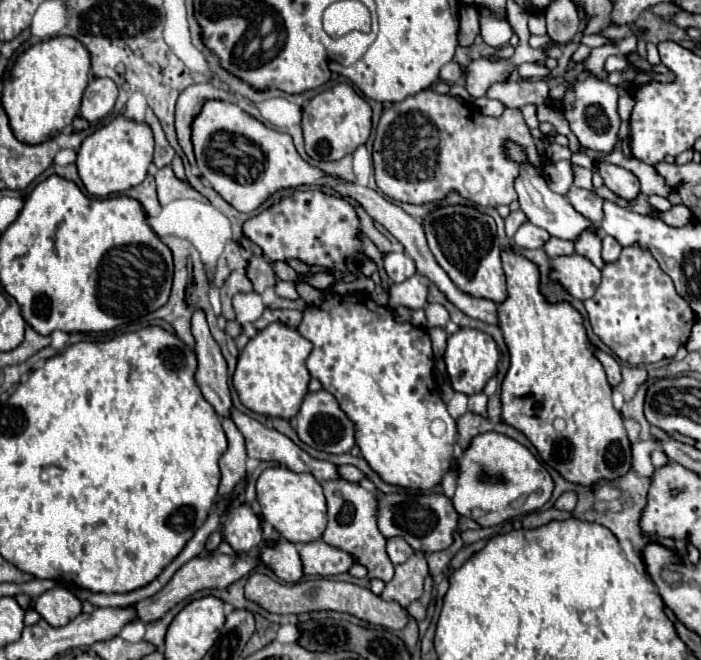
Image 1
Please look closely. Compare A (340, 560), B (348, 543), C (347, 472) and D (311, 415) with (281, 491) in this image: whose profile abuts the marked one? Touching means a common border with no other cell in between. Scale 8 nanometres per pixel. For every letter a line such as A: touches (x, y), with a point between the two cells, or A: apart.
A: touches (309, 541)
B: touches (326, 510)
C: apart
D: apart

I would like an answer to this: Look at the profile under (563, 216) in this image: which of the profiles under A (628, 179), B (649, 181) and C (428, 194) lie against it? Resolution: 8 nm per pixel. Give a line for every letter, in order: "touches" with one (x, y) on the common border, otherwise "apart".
A: apart
B: apart
C: touches (519, 176)

